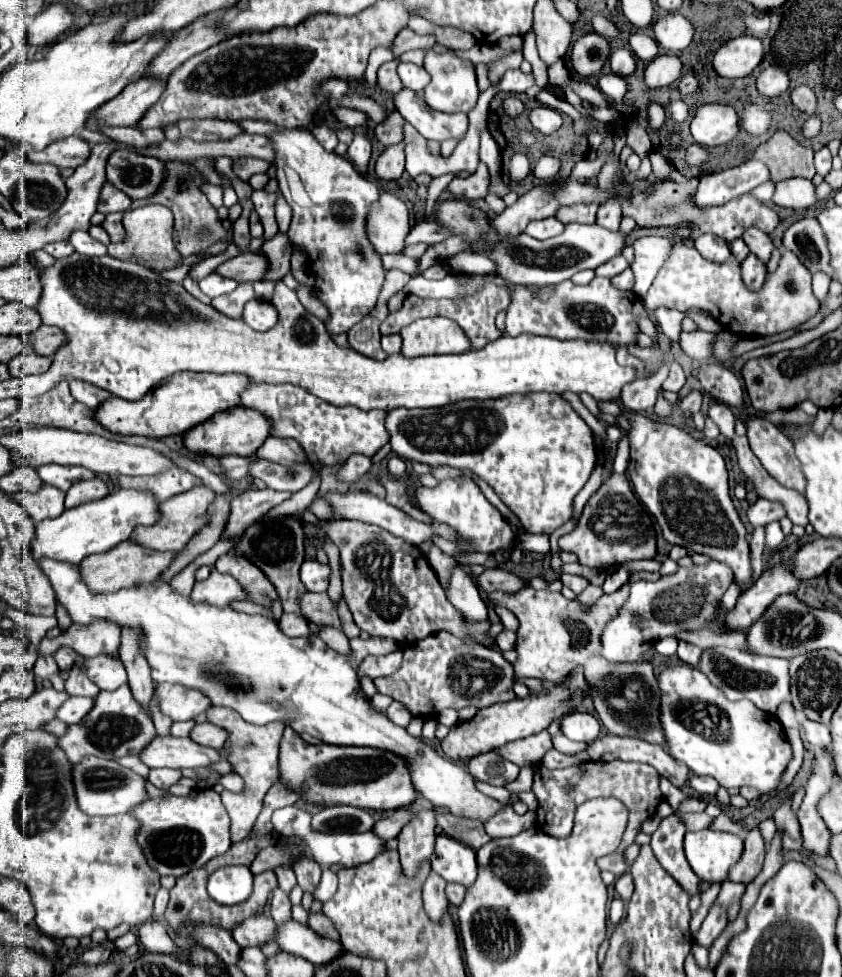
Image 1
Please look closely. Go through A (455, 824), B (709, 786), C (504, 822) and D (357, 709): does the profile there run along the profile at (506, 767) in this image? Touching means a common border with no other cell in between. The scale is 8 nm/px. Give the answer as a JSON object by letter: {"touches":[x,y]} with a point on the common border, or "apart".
{"A":"apart","B":"apart","C":"apart","D":{"touches":[471,773]}}

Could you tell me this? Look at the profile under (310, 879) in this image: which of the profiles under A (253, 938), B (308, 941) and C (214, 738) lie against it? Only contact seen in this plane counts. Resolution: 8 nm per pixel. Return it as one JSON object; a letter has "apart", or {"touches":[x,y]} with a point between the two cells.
{"A":"apart","B":"apart","C":"apart"}

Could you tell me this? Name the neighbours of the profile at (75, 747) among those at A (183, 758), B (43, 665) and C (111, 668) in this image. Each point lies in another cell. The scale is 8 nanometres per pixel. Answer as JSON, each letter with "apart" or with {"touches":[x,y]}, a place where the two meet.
{"A":{"touches":[147,746]},"B":"apart","C":{"touches":[113,690]}}

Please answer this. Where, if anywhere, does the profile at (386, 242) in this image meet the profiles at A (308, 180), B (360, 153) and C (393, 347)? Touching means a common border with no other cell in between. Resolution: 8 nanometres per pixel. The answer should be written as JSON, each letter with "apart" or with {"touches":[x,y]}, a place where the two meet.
{"A":{"touches":[366,226]},"B":"apart","C":"apart"}

